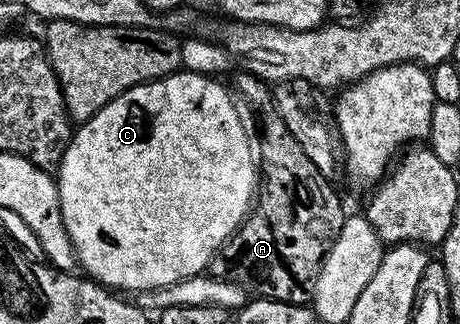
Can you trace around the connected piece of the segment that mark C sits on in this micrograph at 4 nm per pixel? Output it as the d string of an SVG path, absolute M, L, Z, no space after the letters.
M174 72L171 76L163 76L161 80L152 80L149 84L128 88L73 131L72 141L68 144L58 169L62 222L76 251L79 267L84 267L83 271L105 288L119 290L124 294L135 294L158 286L170 286L188 276L201 275L211 265L212 256L249 215L258 192L258 164L254 159L253 145L252 148L248 145L248 132L240 121L240 112L232 105L233 93L228 93L220 82L219 79L197 72Z

